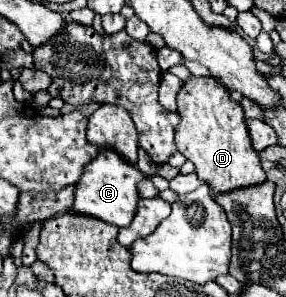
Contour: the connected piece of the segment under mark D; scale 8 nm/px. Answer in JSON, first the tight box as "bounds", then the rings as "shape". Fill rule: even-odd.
{"bounds":[175,76,265,194],"shape":[[[191,76],[179,90],[177,112],[181,116],[175,130],[177,150],[195,164],[197,176],[209,184],[211,194],[225,194],[265,182],[265,170],[251,146],[243,108],[229,98],[225,86],[213,78]]]}

